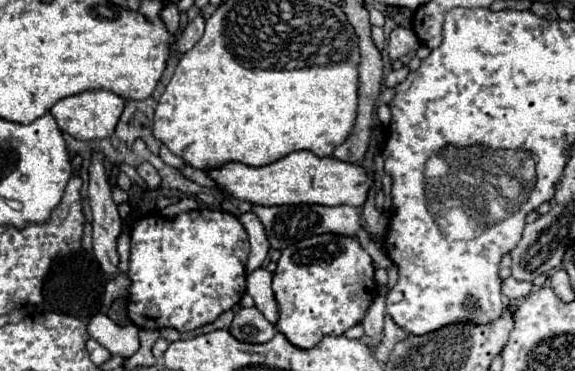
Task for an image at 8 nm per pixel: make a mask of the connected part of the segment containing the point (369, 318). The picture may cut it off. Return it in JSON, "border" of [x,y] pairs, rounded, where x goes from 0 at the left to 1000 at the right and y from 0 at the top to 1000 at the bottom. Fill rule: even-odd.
{"border":[[[664,795],[650,801],[630,876],[633,876],[633,892],[637,892],[637,919],[650,935],[654,925],[661,925],[664,914],[664,876],[668,876],[668,833],[671,833],[671,811]]]}

